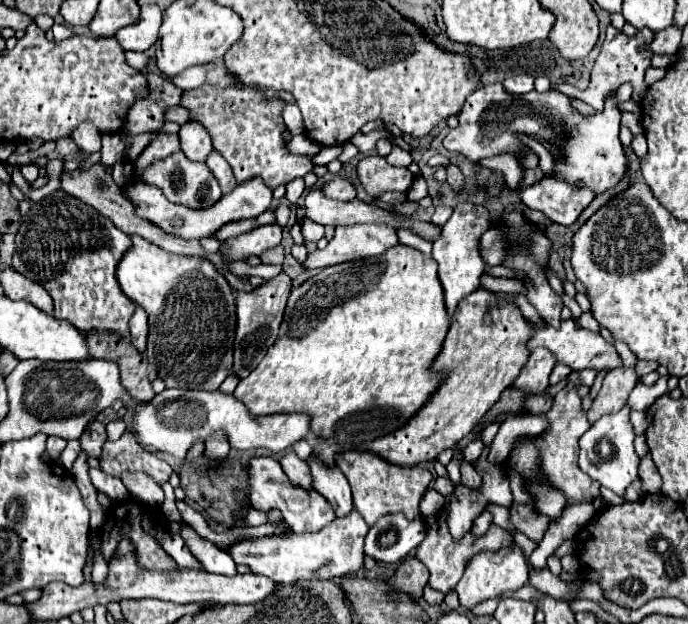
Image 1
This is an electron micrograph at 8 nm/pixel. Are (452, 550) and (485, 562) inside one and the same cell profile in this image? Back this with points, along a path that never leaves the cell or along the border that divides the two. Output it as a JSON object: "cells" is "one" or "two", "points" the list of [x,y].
{"cells":"two","points":[[455,590],[472,557],[475,557],[478,553],[496,552],[499,548],[509,548],[509,546],[514,546],[515,544]]}

